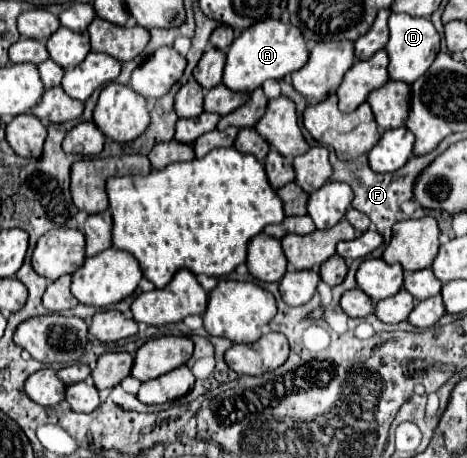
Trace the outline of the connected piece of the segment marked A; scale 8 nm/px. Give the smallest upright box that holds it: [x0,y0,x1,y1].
[223,19,309,93]

